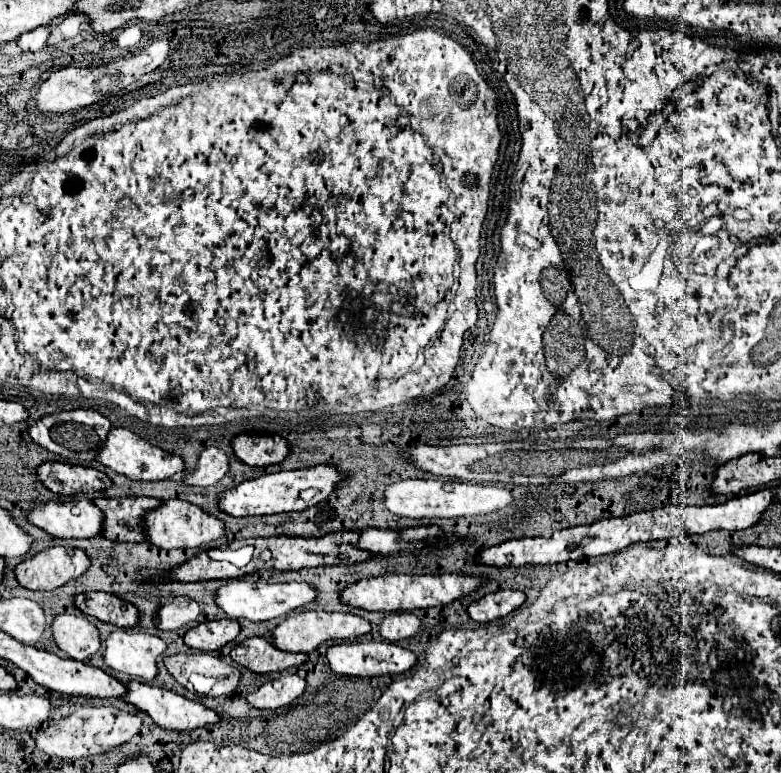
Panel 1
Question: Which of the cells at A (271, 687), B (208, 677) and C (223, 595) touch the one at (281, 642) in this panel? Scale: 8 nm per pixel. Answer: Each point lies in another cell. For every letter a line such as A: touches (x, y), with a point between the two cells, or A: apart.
A: apart
B: apart
C: touches (290, 612)

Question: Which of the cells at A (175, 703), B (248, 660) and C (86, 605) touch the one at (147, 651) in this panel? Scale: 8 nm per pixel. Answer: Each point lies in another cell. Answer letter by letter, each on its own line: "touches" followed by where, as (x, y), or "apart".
A: touches (142, 681)
B: apart
C: touches (126, 628)

